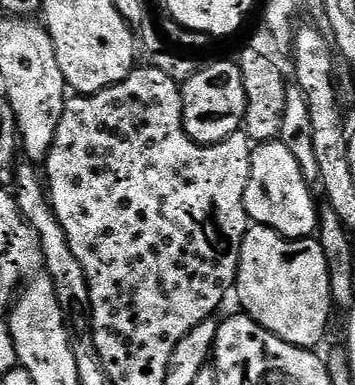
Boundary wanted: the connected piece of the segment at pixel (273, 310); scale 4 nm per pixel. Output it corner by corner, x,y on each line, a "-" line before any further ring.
252,223
241,242
239,273
235,275
233,292
239,295
239,304
243,307
240,309
277,338
298,348
315,350
320,347
318,344
327,332
333,313
333,301
329,262
325,262
325,250
321,250
318,239
290,240
263,224

